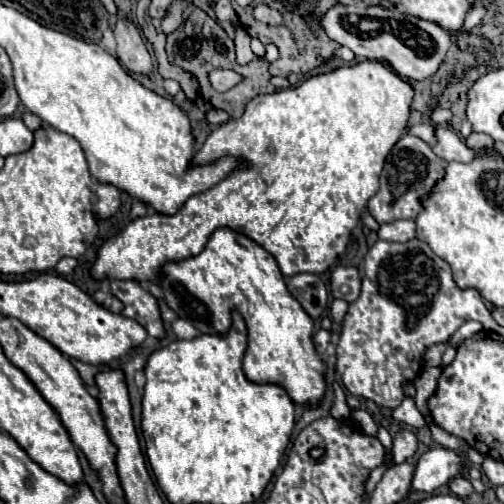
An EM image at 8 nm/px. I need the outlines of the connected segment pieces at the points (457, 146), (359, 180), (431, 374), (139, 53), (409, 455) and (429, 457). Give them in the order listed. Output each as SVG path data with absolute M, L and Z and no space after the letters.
M437 127L437 145L433 147L433 153L445 161L461 161L461 163L469 163L471 159L479 157L479 155L489 155L489 157L501 157L497 149L489 147L489 149L471 149L465 145L465 141L455 135L451 129L443 129Z
M361 61L361 63L355 63L353 67L337 67L329 73L321 73L321 75L315 75L315 77L309 77L305 79L301 85L293 87L293 89L279 89L275 93L269 93L269 95L257 95L253 97L247 105L245 105L245 113L239 117L239 119L231 119L223 125L219 125L205 141L203 149L197 151L195 155L195 163L203 165L203 163L211 163L219 157L225 157L225 155L235 155L235 157L241 157L247 161L247 167L245 169L237 169L233 171L229 177L225 177L221 183L217 183L215 187L191 197L175 215L161 215L161 213L155 213L155 215L147 215L143 219L135 219L131 221L119 235L115 235L113 239L109 239L101 249L99 249L99 255L97 255L97 261L93 265L93 271L91 275L97 279L97 277L115 277L115 279L157 279L157 273L161 269L163 263L169 263L169 261L179 261L179 259L187 259L187 257L193 257L197 253L201 253L201 249L205 247L209 235L217 229L217 227L229 227L233 231L239 231L239 233L245 233L249 239L257 241L263 249L267 249L279 263L279 269L283 275L297 275L297 273L323 273L333 261L337 255L341 255L349 243L349 235L353 231L353 227L359 223L359 217L361 217L361 211L365 209L367 201L377 193L379 189L379 173L383 169L383 163L385 163L385 157L389 155L389 151L393 149L393 145L401 139L401 135L407 131L407 123L409 123L409 115L411 115L411 101L415 97L415 91L411 87L409 81L405 81L403 77L399 77L391 67L383 65L381 61Z
M427 367L427 369L423 369L423 373L413 381L413 383L415 383L415 389L417 389L415 403L417 403L417 409L423 413L425 419L429 419L427 399L435 393L439 375L441 375L441 369L439 369L439 367Z
M117 19L113 35L117 39L117 57L131 73L149 73L153 69L151 55L129 19Z
M403 431L403 433L397 433L393 437L393 447L391 447L391 461L393 461L393 465L413 459L415 451L417 451L417 437L415 437L415 433Z
M429 449L425 451L417 463L411 479L411 487L415 491L435 491L441 485L447 485L455 473L461 469L463 457L449 449Z

